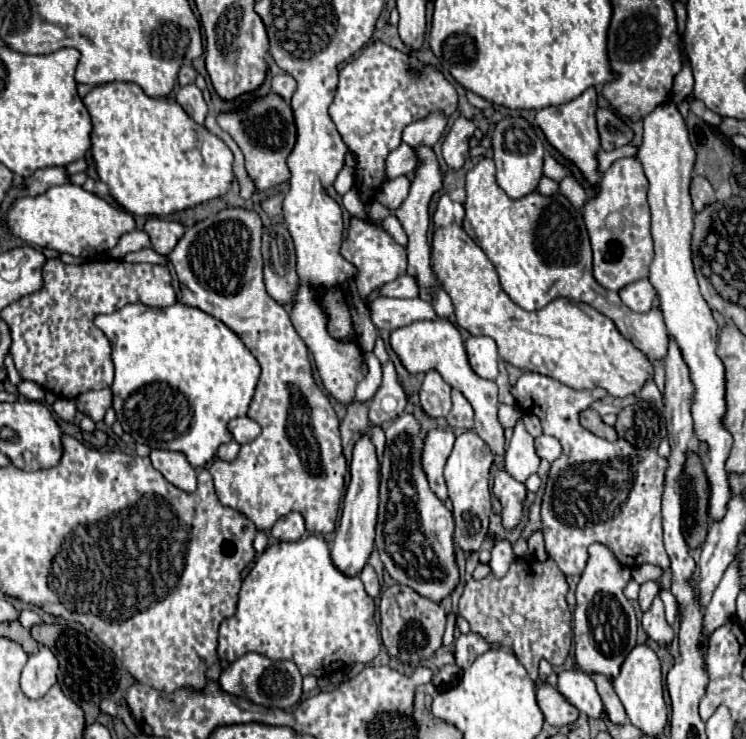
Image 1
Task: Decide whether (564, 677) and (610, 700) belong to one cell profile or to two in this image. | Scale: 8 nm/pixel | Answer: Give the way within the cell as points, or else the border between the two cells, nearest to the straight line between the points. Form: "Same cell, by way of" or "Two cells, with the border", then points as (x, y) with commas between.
Two cells, with the border (589, 674), (597, 687), (601, 700), (603, 700), (605, 713)

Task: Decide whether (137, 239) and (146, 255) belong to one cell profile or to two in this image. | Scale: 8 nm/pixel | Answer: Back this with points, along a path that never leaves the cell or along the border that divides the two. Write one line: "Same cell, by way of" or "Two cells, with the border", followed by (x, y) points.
Two cells, with the border (123, 259), (123, 256), (125, 256), (125, 254), (140, 252), (145, 248), (151, 248)

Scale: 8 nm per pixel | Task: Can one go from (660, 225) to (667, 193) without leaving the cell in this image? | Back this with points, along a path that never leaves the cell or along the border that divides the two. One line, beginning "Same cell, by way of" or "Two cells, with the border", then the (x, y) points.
Same cell, by way of (670, 234)

